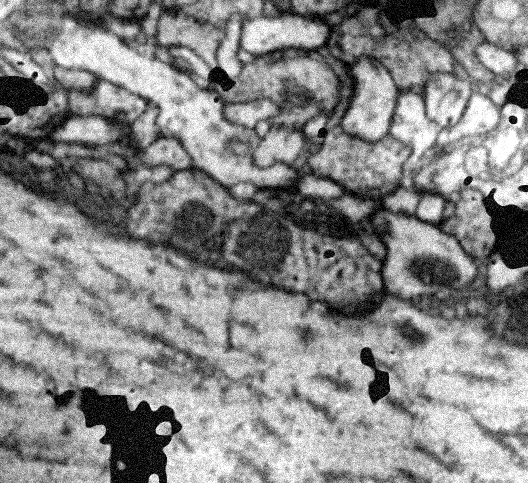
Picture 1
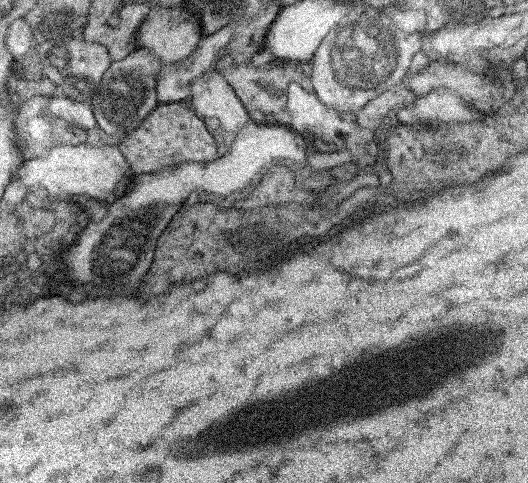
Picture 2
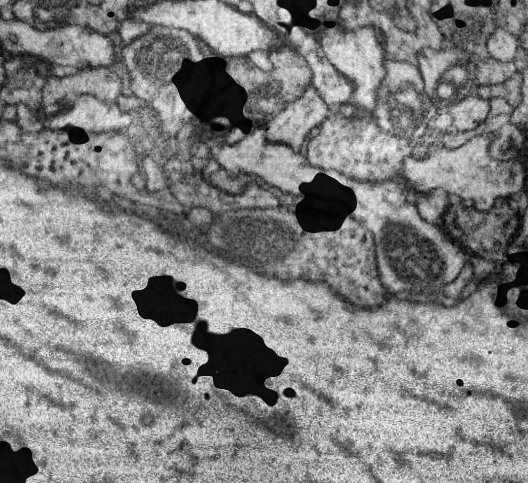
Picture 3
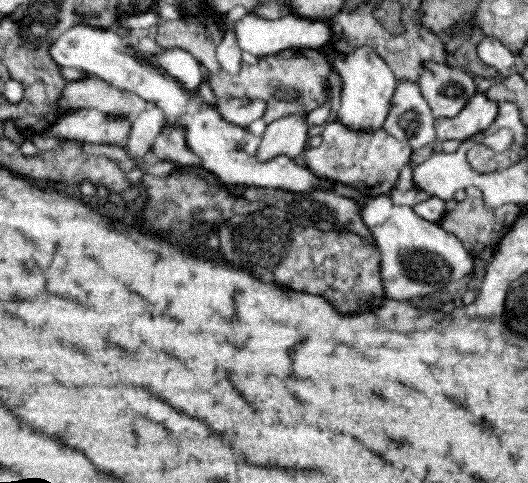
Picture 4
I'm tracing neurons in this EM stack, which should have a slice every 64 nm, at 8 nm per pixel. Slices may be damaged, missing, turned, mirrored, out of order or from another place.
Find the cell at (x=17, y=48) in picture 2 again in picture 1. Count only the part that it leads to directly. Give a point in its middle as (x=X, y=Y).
(x=501, y=63)

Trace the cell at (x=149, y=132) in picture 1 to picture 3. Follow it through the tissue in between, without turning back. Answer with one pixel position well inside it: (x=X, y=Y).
(x=156, y=180)

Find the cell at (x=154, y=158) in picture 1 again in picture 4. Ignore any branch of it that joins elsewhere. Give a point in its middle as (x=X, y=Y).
(x=169, y=146)

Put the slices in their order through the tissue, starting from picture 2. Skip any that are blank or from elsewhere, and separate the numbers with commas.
2, 3, 4, 1

